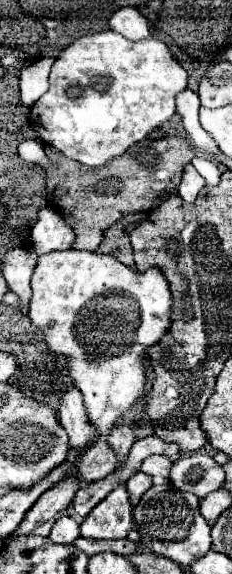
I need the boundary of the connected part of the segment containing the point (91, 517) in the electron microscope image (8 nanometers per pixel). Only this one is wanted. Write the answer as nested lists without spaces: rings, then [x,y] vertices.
[[[119,486],[87,514],[81,524],[81,536],[95,540],[125,538],[133,526],[131,512],[129,492],[125,486]]]

